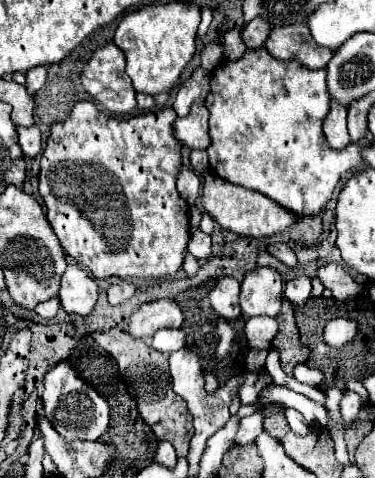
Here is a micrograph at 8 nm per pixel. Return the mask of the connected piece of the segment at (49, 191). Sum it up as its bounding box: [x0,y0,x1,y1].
[39,100,189,280]

